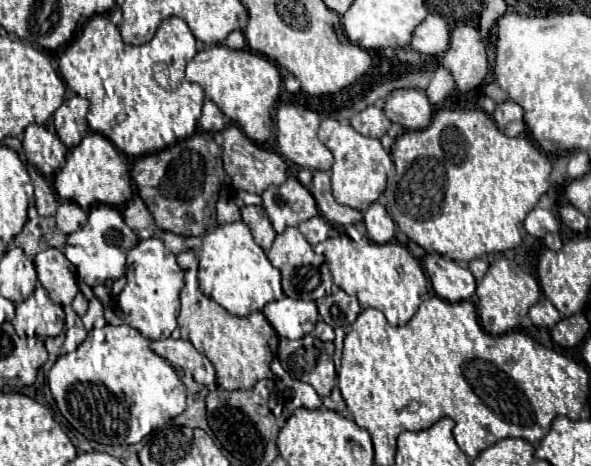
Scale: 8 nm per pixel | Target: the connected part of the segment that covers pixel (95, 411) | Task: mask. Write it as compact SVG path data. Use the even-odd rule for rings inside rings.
M122 324L104 328L94 328L88 332L86 340L70 354L58 356L56 364L48 372L48 386L58 404L62 416L88 440L98 444L138 444L146 434L156 428L166 426L174 416L182 414L186 408L186 388L180 382L172 364L160 358L150 346L148 340L134 328Z

